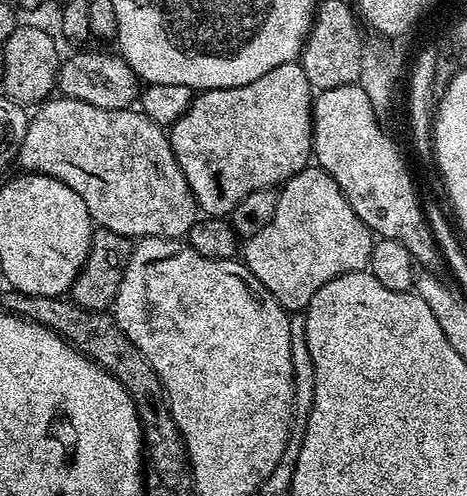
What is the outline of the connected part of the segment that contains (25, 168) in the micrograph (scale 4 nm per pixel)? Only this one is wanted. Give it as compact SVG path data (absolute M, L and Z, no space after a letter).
M51 97L45 100L35 111L38 112L36 112L35 115L33 112L33 114L29 116L26 124L26 132L24 133L24 141L20 145L16 156L17 166L22 166L19 168L21 168L23 172L47 175L53 179L64 181L64 185L68 185L68 189L80 193L80 201L84 201L84 205L88 205L88 213L90 214L91 220L103 231L120 233L127 237L133 237L135 240L149 239L150 237L181 240L183 237L189 236L192 225L197 223L200 218L198 203L195 201L192 189L188 185L188 181L184 177L184 173L172 153L169 134L167 134L163 128L159 127L158 124L153 123L147 115L143 115L141 110L105 111L103 108L86 104L84 101L65 97Z

